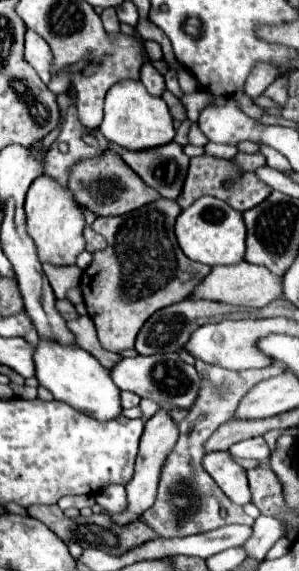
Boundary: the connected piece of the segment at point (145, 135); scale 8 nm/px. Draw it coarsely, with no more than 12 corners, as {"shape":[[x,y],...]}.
{"shape":[[141,80],[105,96],[101,134],[127,148],[167,144],[173,118]]}

